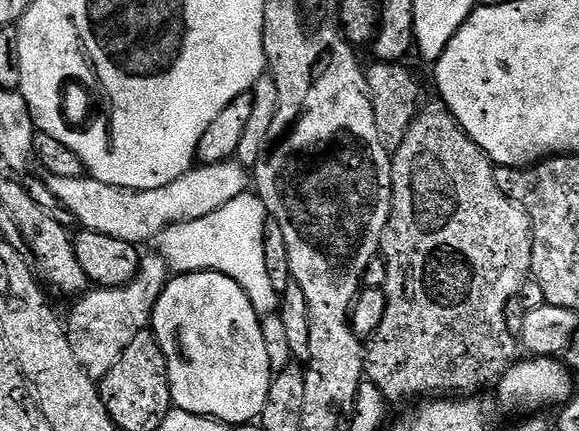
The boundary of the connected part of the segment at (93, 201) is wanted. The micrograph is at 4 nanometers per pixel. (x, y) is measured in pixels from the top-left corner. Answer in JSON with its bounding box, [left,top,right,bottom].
[45,163,250,245]

